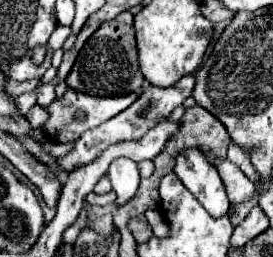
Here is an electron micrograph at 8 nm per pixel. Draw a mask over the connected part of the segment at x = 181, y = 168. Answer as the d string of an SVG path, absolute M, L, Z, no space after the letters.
M182 149L174 165L176 177L182 185L194 193L208 213L220 217L230 209L230 201L224 191L224 183L216 167L206 159L200 149Z

